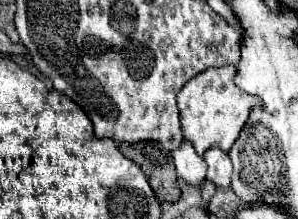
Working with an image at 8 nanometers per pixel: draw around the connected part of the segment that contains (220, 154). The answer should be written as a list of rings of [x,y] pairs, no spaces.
[[[211,148],[205,152],[203,160],[207,162],[207,180],[213,182],[217,188],[229,188],[229,182],[231,182],[229,156],[219,148]]]

